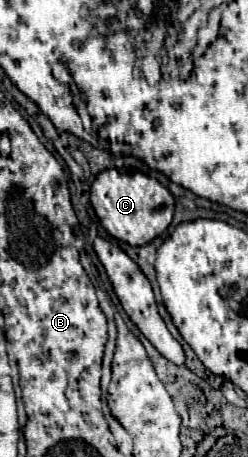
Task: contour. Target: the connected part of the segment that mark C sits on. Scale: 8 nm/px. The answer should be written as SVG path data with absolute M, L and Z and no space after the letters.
M103 170L95 178L91 186L91 204L103 228L113 238L127 242L129 246L145 246L147 242L161 236L169 228L175 210L171 192L155 178L149 178L141 172L127 174L121 170Z

